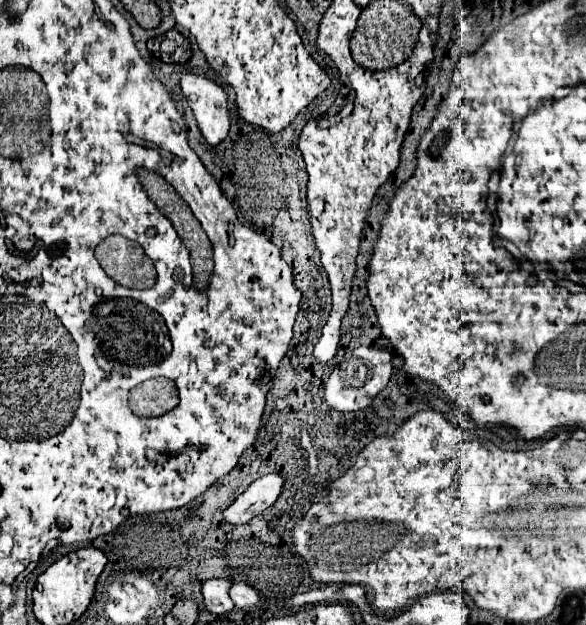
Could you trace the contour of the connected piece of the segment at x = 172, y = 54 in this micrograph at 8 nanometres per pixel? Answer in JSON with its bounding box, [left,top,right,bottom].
[147,31,191,63]

